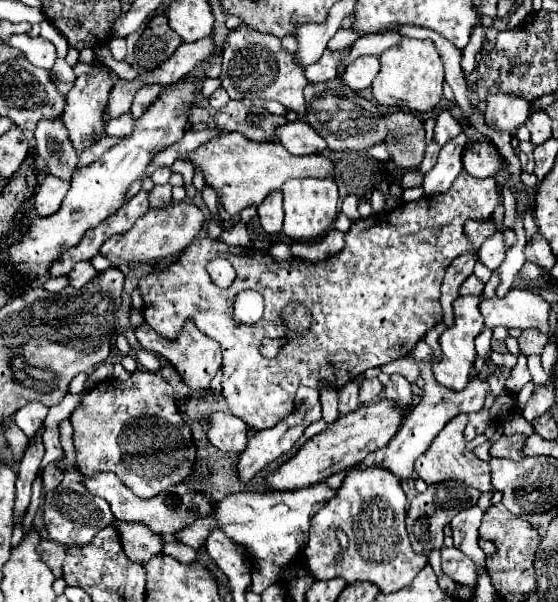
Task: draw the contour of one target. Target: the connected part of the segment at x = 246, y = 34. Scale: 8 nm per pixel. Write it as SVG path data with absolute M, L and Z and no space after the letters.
M240 26L230 32L226 44L222 48L222 88L228 92L232 100L278 100L288 110L296 114L306 112L306 102L302 90L306 86L304 70L294 64L294 56L286 52L280 44L280 38L274 34L262 34L250 26Z

